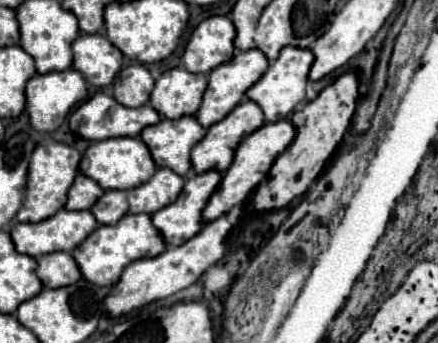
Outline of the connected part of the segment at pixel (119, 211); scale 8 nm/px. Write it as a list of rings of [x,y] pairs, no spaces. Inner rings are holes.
[[[107,190],[95,206],[91,206],[93,216],[97,218],[99,224],[115,224],[119,222],[127,212],[127,192],[125,190]]]

